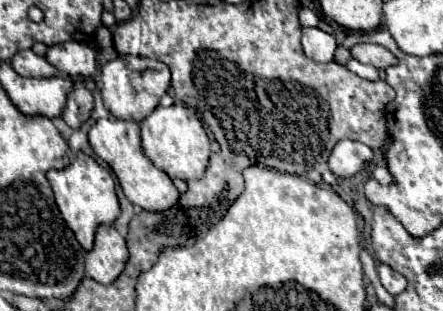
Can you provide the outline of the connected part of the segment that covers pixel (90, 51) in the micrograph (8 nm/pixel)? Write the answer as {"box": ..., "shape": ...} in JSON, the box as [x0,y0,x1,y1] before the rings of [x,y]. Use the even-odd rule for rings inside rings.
{"box":[46,41,96,77],"shape":[[[68,41],[50,45],[46,59],[64,75],[70,77],[90,77],[96,73],[96,49],[94,45],[84,45],[78,41]]]}

